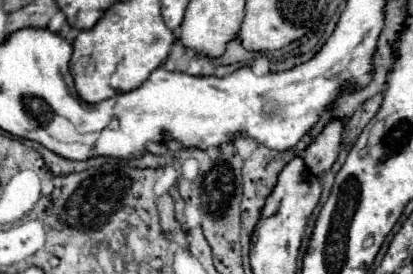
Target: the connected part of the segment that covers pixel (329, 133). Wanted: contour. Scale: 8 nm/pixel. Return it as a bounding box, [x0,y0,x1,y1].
[304,118,344,176]

